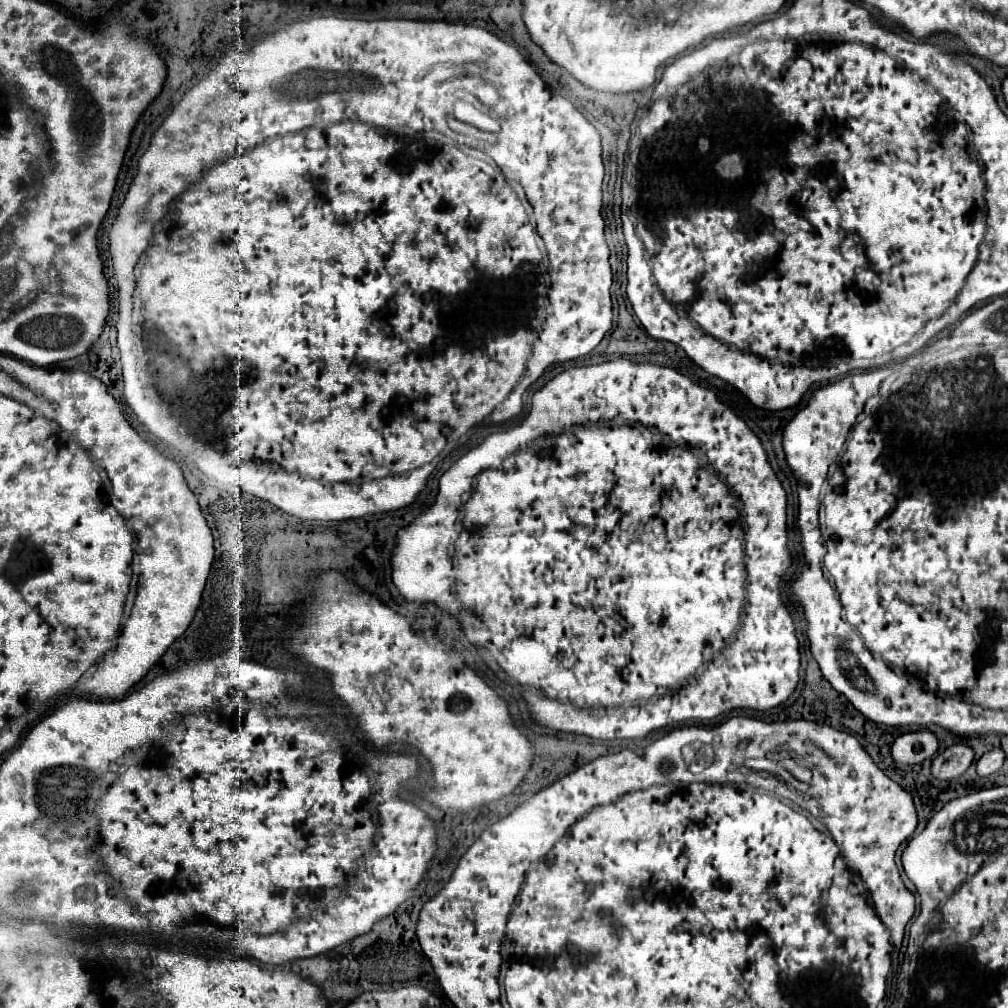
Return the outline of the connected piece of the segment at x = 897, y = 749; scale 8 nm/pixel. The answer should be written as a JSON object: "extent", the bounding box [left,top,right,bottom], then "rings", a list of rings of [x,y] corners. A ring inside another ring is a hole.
{"extent":[891,730,939,764],"rings":[[[931,730],[901,734],[891,746],[893,760],[899,764],[919,764],[935,756],[937,750],[939,750],[939,740]]]}

